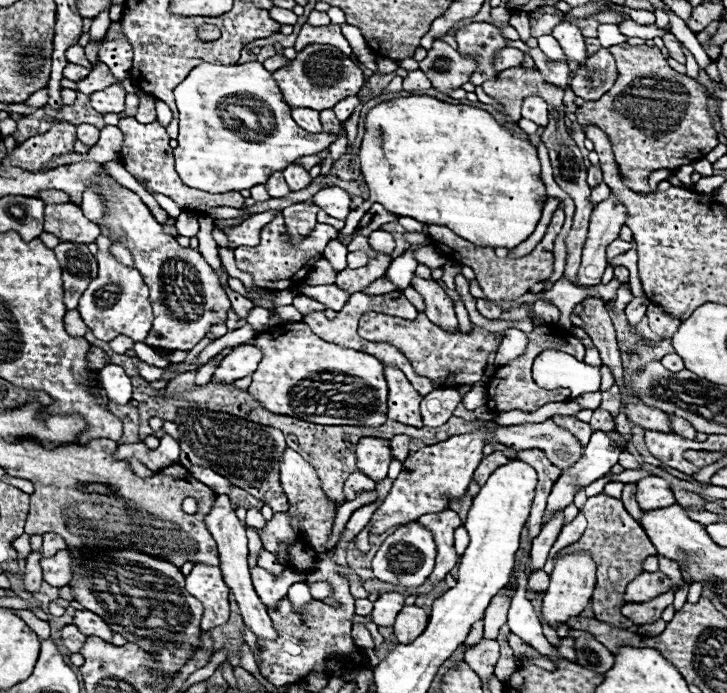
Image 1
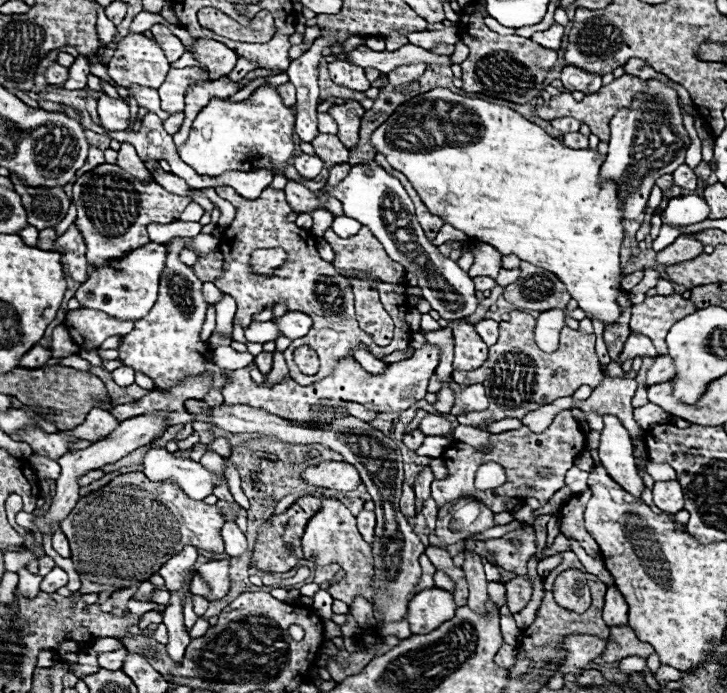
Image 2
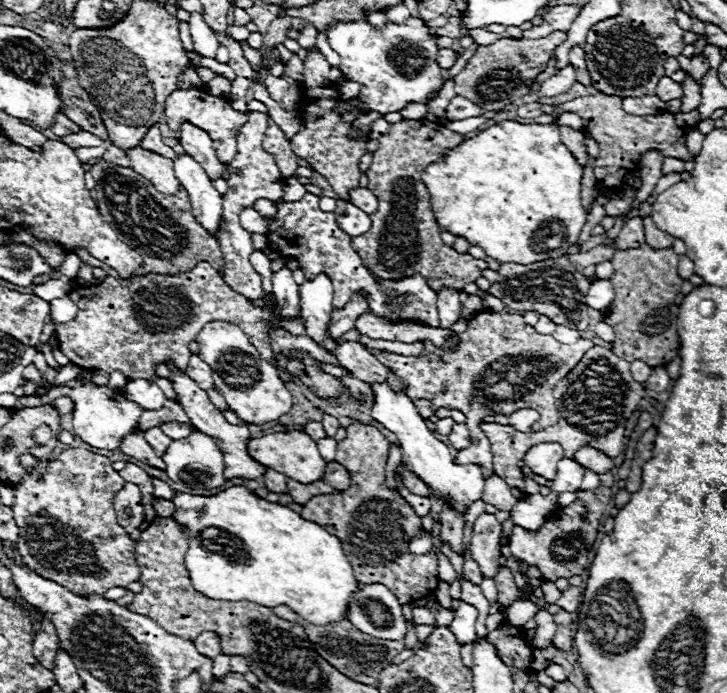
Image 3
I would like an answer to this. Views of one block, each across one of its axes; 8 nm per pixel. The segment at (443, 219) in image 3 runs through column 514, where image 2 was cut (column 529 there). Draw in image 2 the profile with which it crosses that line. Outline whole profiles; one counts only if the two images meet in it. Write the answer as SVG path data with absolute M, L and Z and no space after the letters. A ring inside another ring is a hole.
M434 88L426 94L416 96L414 100L404 102L382 126L378 126L372 134L372 144L374 148L386 156L386 160L390 162L392 168L400 170L414 186L414 190L420 194L422 202L428 206L430 212L434 212L436 216L444 218L446 224L452 224L454 228L462 230L466 236L490 244L494 246L500 254L508 256L508 254L516 254L520 260L526 260L538 268L544 268L548 272L554 272L568 288L570 296L574 300L578 300L578 306L588 314L588 318L598 316L606 326L612 326L618 318L620 318L620 308L616 304L616 296L620 294L618 288L618 276L620 276L620 246L624 240L624 226L622 226L622 204L618 204L618 184L614 182L600 182L600 166L604 162L604 156L598 154L596 148L568 148L566 144L558 142L556 138L548 136L540 126L528 122L524 116L520 116L518 112L506 108L506 106L498 106L498 104L490 104L486 100L480 98L464 98L458 96L454 92L450 92L448 88Z

